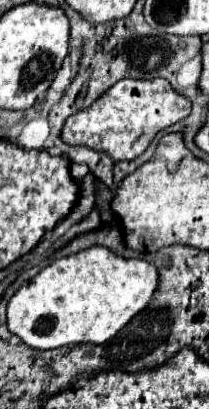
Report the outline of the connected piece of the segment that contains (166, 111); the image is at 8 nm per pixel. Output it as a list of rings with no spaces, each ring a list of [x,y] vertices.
[[[122,79],[112,85],[92,107],[68,117],[62,129],[62,141],[70,145],[88,145],[96,151],[106,151],[114,161],[136,159],[152,139],[166,127],[186,119],[192,111],[192,101],[170,85],[166,79]]]

